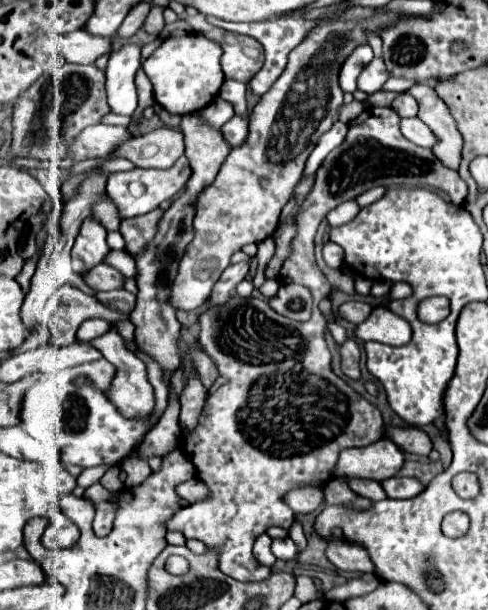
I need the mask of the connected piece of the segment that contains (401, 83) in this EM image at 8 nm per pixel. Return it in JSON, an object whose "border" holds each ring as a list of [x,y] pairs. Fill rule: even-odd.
{"border":[[[390,77],[381,90],[400,92],[408,90],[414,84],[416,84],[416,81],[403,78]]]}

